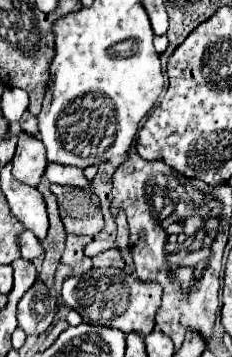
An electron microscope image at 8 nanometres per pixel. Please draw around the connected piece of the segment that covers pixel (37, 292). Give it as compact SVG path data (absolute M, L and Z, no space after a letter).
M37 281L37 285L33 285L19 301L19 309L17 309L19 327L27 335L39 335L51 325L53 315L55 315L55 301L51 299L45 283Z

